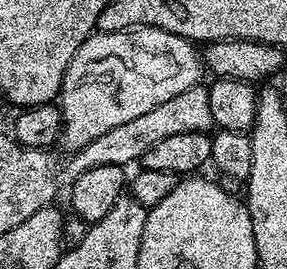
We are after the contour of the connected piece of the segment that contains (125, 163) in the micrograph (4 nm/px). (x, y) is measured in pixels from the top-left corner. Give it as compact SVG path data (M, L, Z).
M198 84L187 88L187 92L179 92L179 96L171 96L171 100L151 108L151 112L143 112L143 116L127 120L127 124L119 124L119 128L111 128L111 132L103 132L103 136L91 140L91 144L72 155L74 171L99 168L103 164L129 168L132 162L134 165L141 159L151 144L159 144L159 140L167 140L167 136L179 136L179 132L209 132L213 129L209 92L204 85Z

